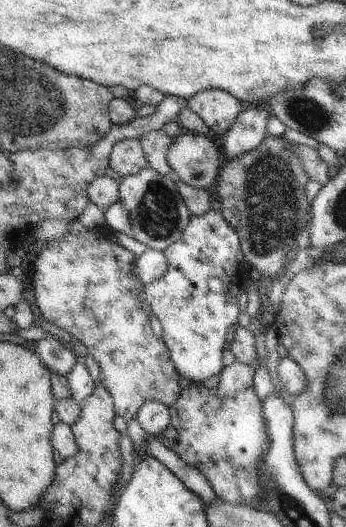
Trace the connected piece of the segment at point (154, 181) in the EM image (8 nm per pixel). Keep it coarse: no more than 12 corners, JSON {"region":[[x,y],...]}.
{"region":[[148,166],[119,183],[106,226],[166,250],[191,214]]}

